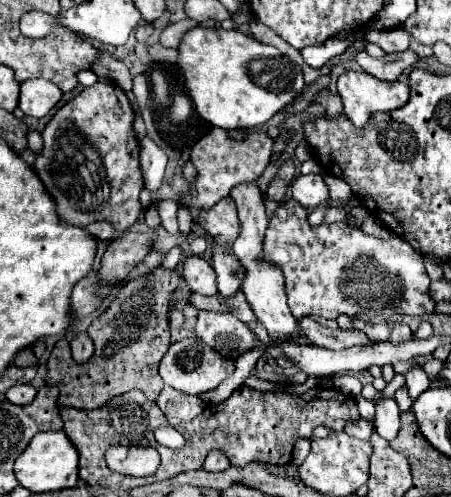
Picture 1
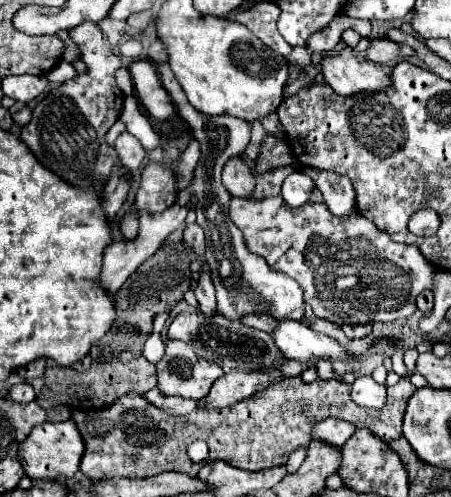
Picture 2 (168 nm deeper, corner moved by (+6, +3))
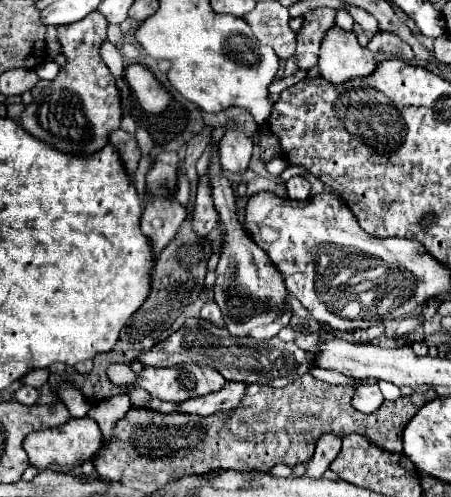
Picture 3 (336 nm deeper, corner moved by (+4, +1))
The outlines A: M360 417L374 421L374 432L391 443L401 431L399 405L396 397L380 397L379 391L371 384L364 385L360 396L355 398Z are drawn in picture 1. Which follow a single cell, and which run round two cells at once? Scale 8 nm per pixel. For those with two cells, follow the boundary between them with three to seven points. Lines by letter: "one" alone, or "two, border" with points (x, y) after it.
A: two, border (360, 395), (373, 400), (374, 420)

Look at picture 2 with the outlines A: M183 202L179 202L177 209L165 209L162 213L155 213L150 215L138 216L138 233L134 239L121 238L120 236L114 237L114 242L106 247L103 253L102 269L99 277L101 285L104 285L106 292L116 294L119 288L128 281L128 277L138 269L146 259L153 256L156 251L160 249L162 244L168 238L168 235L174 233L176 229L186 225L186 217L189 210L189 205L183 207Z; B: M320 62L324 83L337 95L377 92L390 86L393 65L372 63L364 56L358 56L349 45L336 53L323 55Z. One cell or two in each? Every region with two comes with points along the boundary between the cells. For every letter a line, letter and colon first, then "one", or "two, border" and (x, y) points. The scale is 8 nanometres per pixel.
A: one
B: one

